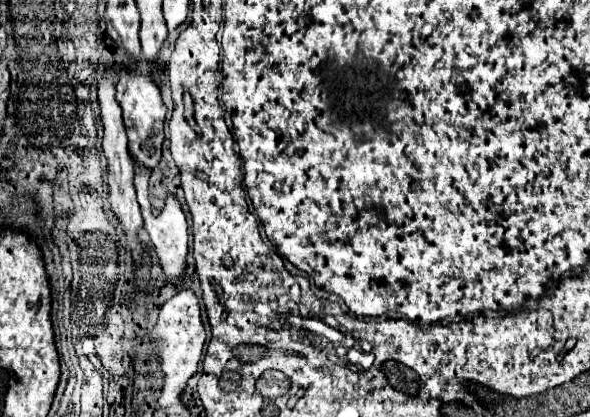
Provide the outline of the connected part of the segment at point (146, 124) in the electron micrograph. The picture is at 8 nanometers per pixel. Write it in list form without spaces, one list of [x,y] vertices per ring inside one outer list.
[[[123,67],[117,81],[117,101],[123,109],[123,121],[129,135],[129,153],[141,165],[153,169],[161,159],[163,147],[163,123],[165,123],[165,103],[161,91],[149,75],[141,75],[129,67]]]

